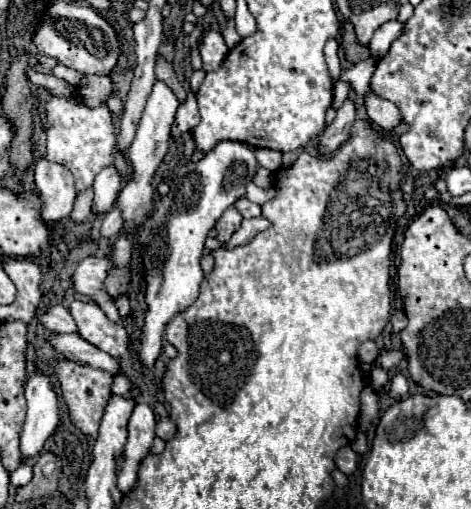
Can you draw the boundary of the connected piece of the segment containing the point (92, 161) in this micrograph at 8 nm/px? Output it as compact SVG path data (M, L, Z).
M48 94L44 108L46 108L46 118L48 118L46 160L62 164L72 172L72 176L76 178L76 192L84 192L84 190L92 188L94 178L106 166L114 166L122 180L130 178L130 174L132 174L130 162L116 148L118 130L112 122L112 112L106 104L90 108L90 106L86 106L84 98L78 94L74 94L74 96Z

